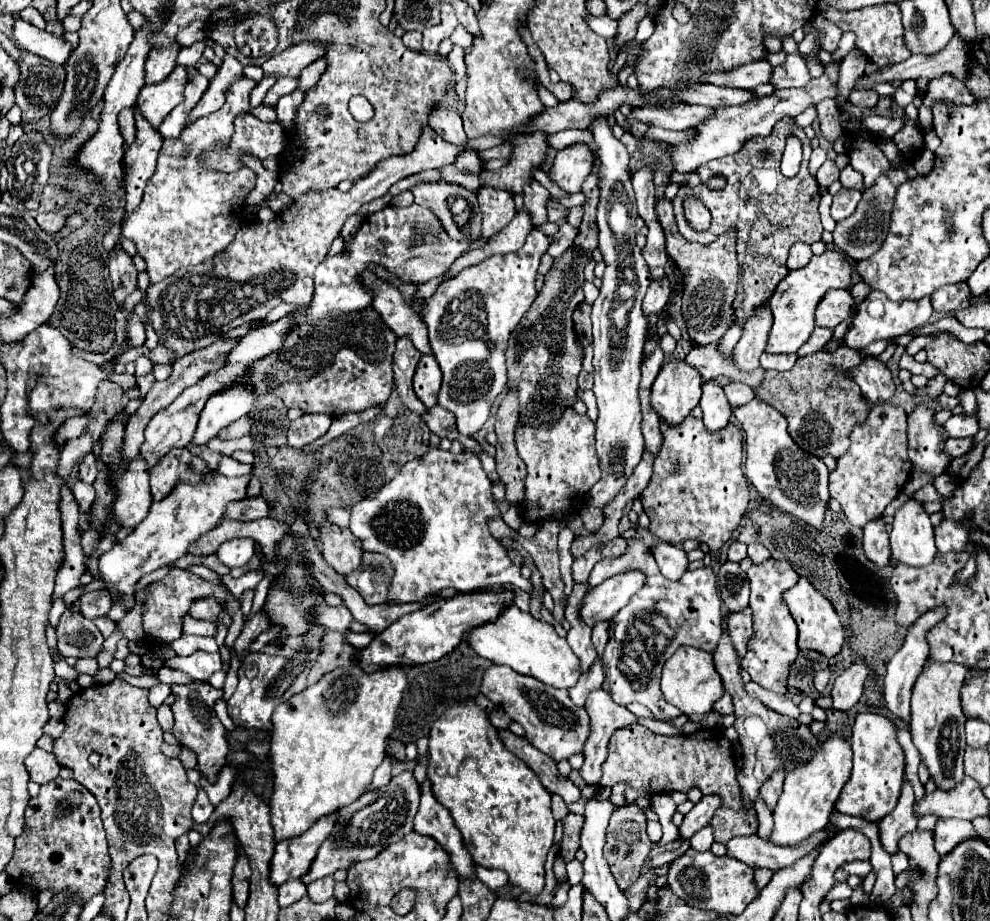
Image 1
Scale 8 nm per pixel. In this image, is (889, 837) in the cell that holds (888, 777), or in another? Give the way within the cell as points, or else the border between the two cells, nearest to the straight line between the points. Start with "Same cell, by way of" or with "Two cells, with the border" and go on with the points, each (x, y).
Two cells, with the border (879, 823), (884, 816), (890, 815), (894, 811), (900, 799), (902, 784), (905, 780)

